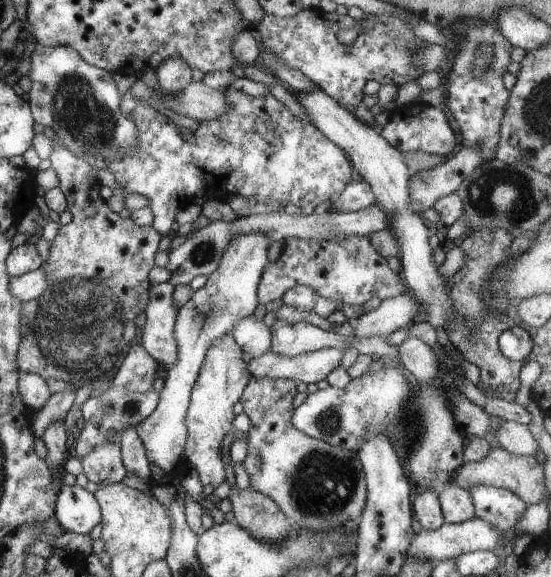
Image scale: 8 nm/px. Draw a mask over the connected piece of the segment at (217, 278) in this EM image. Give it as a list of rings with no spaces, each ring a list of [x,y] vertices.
[[[260,231],[236,237],[226,247],[220,259],[220,267],[207,277],[205,285],[194,291],[190,300],[178,311],[174,326],[178,359],[172,367],[166,369],[166,379],[159,389],[160,401],[156,409],[135,427],[136,433],[142,439],[148,461],[160,467],[166,475],[179,471],[178,463],[182,459],[184,447],[187,446],[188,431],[185,419],[191,391],[206,359],[206,351],[210,349],[212,341],[218,341],[226,333],[231,333],[242,319],[253,315],[258,305],[257,289],[262,273],[270,263],[268,259],[270,242],[270,239]]]

